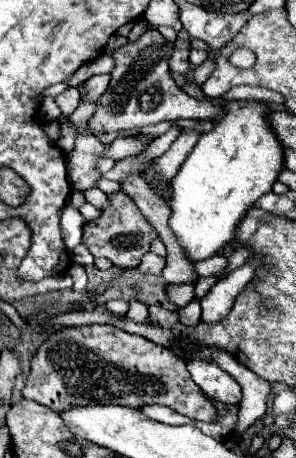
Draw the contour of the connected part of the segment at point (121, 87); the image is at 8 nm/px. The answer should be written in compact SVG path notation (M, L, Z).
M148 28L138 42L126 44L112 52L116 60L112 80L108 84L108 90L98 98L94 114L84 124L84 132L92 136L104 136L110 132L140 132L146 126L174 122L180 118L210 120L216 124L222 118L224 108L188 96L182 88L174 84L172 76L168 74L168 58L172 50L174 44L166 42L156 28Z

